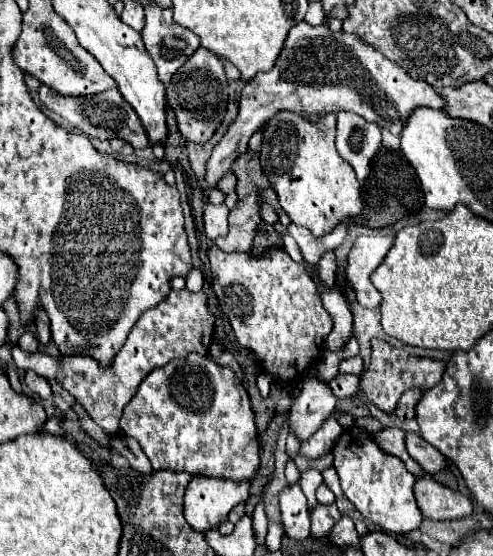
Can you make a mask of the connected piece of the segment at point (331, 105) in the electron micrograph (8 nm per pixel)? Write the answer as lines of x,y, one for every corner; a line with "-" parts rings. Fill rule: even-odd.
300,21
298,25
294,25
288,33
288,39
282,47
280,57
276,59
276,65
272,71
268,73
256,73
254,79
250,79
242,91
242,99
240,99
240,111
236,121
230,125
228,133
222,137
222,141
214,147
212,157
206,163
206,173
204,173
204,183
208,189
214,189
218,185
218,181
232,171
232,163
246,153
248,141
250,137
260,129
260,125
264,121
268,121
272,115
276,115
276,111
294,111
294,113
304,113
306,117
312,115
330,115
330,113
338,113
338,111
352,111
360,117
364,117
366,121
374,121
378,127
390,127
390,133
400,135
404,119
410,115
410,111
414,107
434,107
434,109
442,109
444,101
440,95
434,93
434,87
412,79
404,69
400,69
400,65
388,61
380,51
376,51
374,47
370,47
368,43
364,43
362,37
358,35
350,35
344,31
332,31
328,27
328,23
322,23
318,27

